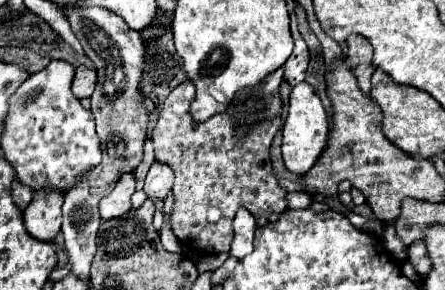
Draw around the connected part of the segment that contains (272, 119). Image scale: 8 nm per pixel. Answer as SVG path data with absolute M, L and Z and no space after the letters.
M278 68L276 72L270 72L264 80L260 80L254 88L248 86L238 90L230 106L224 112L208 118L204 124L194 122L190 116L190 104L196 98L196 88L192 82L182 82L166 98L160 118L152 130L152 140L156 148L156 160L168 164L176 174L176 182L172 188L174 206L168 224L174 236L194 252L208 252L208 254L228 252L232 242L232 220L236 210L242 206L252 216L262 216L262 218L268 218L270 214L282 214L284 210L288 210L286 202L288 192L278 184L276 176L272 174L272 162L270 162L272 138L282 128L282 104L284 104L280 96L282 80L284 80L284 68Z

